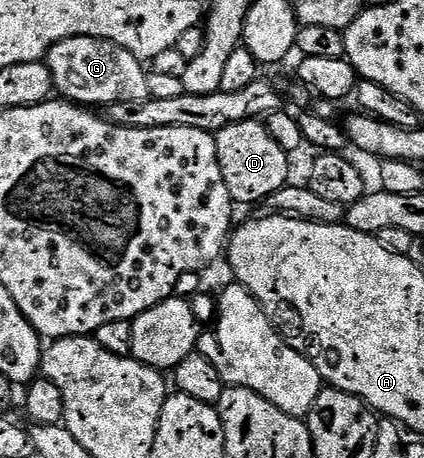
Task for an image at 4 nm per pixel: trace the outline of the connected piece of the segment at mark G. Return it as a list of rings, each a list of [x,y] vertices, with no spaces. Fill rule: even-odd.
[[[69,36],[50,48],[44,61],[52,74],[57,95],[79,106],[105,106],[112,102],[140,102],[150,99],[148,72],[124,46],[91,36]]]

